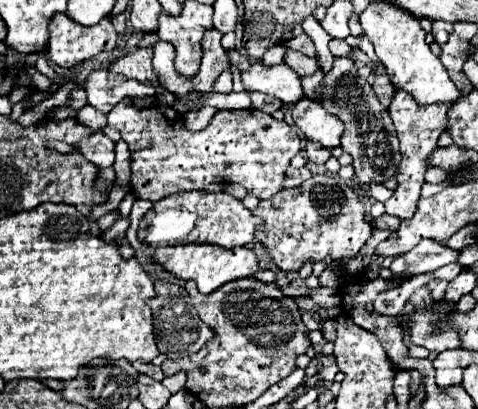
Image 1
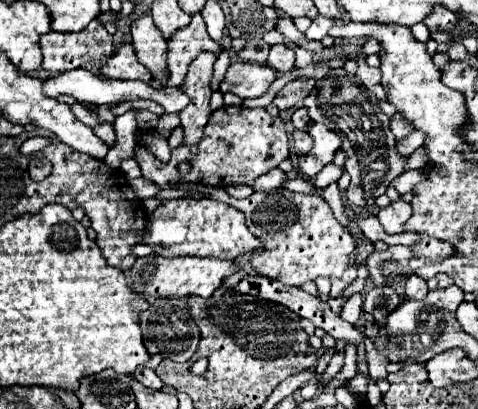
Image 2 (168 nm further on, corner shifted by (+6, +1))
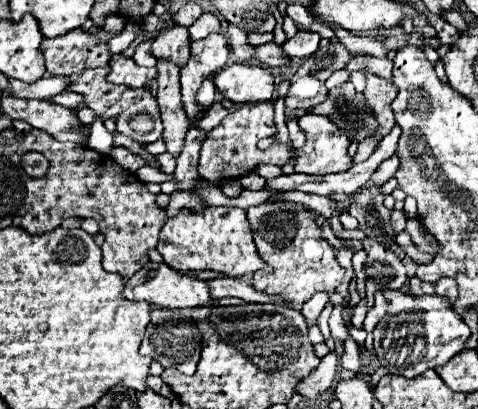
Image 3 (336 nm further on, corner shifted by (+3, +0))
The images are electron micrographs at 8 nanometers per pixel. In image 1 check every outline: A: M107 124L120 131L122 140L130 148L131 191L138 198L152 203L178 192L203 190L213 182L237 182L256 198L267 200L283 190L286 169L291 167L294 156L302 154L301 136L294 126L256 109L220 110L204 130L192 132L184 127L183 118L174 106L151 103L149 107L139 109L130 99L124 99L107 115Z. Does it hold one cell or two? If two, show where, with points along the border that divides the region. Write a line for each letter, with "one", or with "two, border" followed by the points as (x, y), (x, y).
A: one

